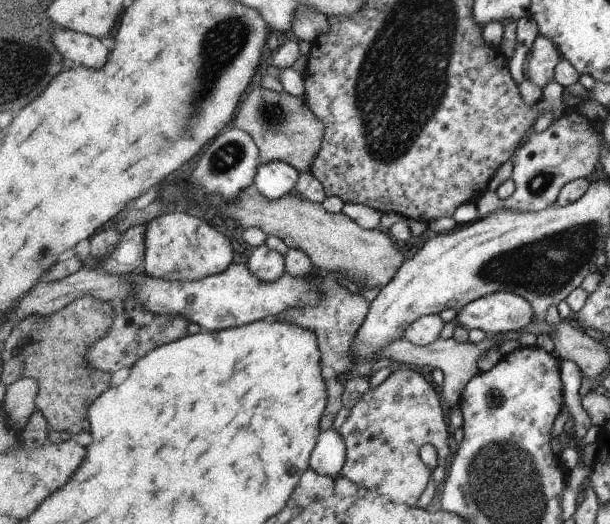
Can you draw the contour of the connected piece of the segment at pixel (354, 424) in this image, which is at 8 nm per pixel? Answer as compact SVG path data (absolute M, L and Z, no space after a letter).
M407 367L394 370L380 385L365 392L363 399L349 411L339 430L341 438L346 441L347 463L342 469L342 476L356 482L361 493L377 492L397 504L415 507L424 492L433 488L433 472L437 470L437 467L429 468L429 464L425 464L425 456L421 456L421 452L432 444L439 450L440 462L449 464L449 460L453 460L456 444L453 438L455 429L449 422L450 411L451 408L445 406L441 388L437 388L437 384L429 380L425 372L416 372Z

